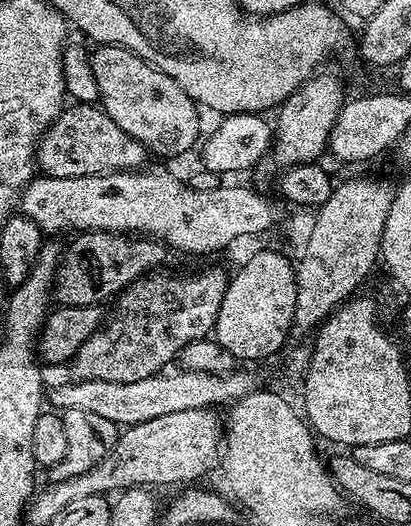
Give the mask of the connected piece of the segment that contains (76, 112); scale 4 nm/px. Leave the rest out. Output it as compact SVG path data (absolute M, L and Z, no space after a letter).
M76 103L66 107L41 135L35 162L46 177L69 179L113 173L115 170L140 169L146 163L145 157L145 146L128 136L101 107L94 103Z

